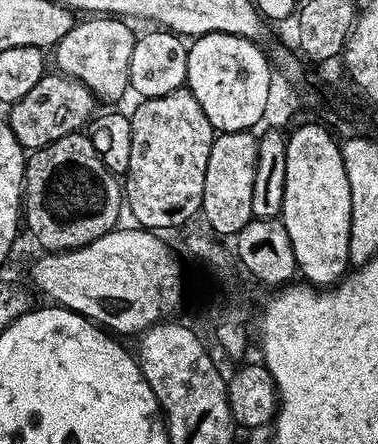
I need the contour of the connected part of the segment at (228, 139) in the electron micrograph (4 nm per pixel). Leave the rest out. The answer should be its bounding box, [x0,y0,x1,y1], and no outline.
[202,131,259,238]

